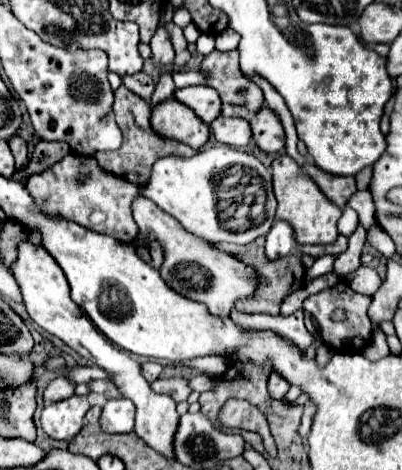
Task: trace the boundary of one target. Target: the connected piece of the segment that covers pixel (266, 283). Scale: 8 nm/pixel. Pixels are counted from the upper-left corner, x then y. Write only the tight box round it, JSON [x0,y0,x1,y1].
[215,239,305,315]

